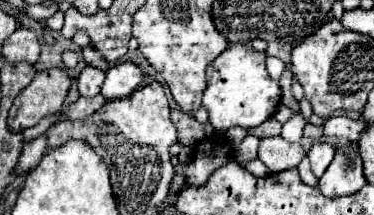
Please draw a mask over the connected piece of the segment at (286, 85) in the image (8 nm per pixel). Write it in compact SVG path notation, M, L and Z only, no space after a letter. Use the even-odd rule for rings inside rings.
M284 70L280 78L280 87L282 90L281 102L283 104L287 104L289 108L295 108L295 110L299 110L299 106L297 106L297 100L293 100L293 96L291 96L292 82L293 73L290 70Z

